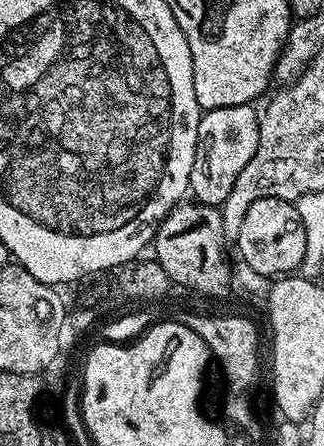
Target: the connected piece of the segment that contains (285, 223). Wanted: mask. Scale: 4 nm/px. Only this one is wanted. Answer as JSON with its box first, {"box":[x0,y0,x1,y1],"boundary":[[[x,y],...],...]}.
{"box":[237,197,306,279],"boundary":[[[266,197],[257,199],[257,203],[245,211],[237,248],[243,256],[242,264],[253,267],[255,273],[268,279],[294,274],[303,264],[306,246],[305,227],[301,223],[298,208],[292,202],[280,197]]]}

